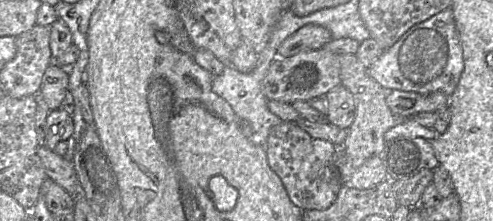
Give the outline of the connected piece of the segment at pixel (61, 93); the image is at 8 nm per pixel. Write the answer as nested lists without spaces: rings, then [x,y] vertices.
[[[50,64],[46,69],[42,78],[39,97],[47,104],[50,111],[60,108],[68,92],[69,77],[70,73],[60,66]]]

